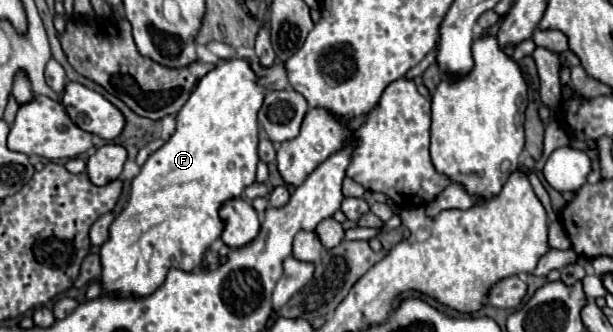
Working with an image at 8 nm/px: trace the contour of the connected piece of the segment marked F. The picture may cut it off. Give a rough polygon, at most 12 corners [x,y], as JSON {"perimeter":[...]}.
{"perimeter":[[220,60],[132,180],[104,292],[194,270],[256,180],[264,88]]}

